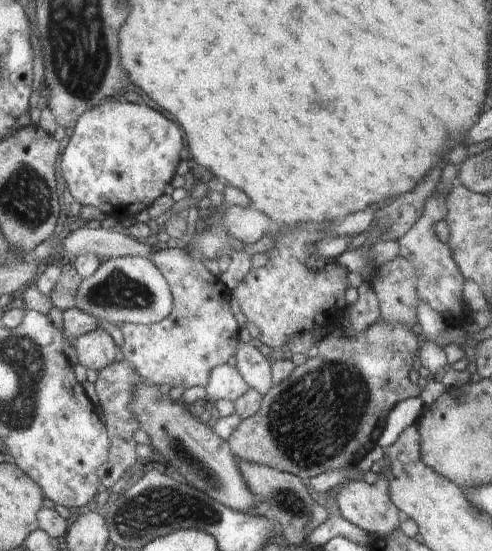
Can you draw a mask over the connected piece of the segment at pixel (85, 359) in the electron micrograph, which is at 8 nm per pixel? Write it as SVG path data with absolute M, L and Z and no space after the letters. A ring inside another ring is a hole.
M96 329L80 336L73 345L80 365L85 369L100 371L116 360L116 344L106 330Z

